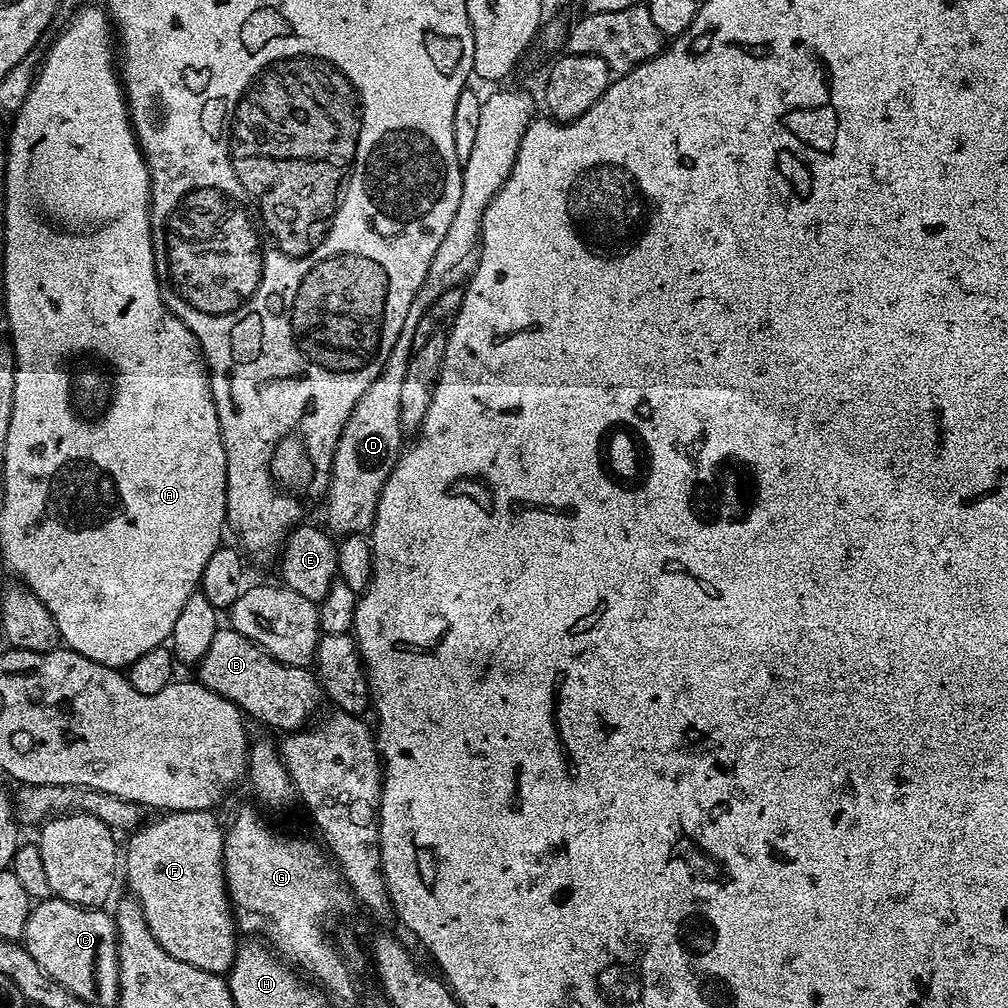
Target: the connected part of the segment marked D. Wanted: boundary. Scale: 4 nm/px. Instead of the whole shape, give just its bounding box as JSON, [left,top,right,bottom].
[326,160,514,538]

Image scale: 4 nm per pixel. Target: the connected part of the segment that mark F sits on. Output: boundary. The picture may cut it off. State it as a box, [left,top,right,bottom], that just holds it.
[128,811,238,974]

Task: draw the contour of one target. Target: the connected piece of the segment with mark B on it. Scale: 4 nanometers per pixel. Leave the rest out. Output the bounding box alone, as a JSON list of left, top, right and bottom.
[198,626,322,734]

